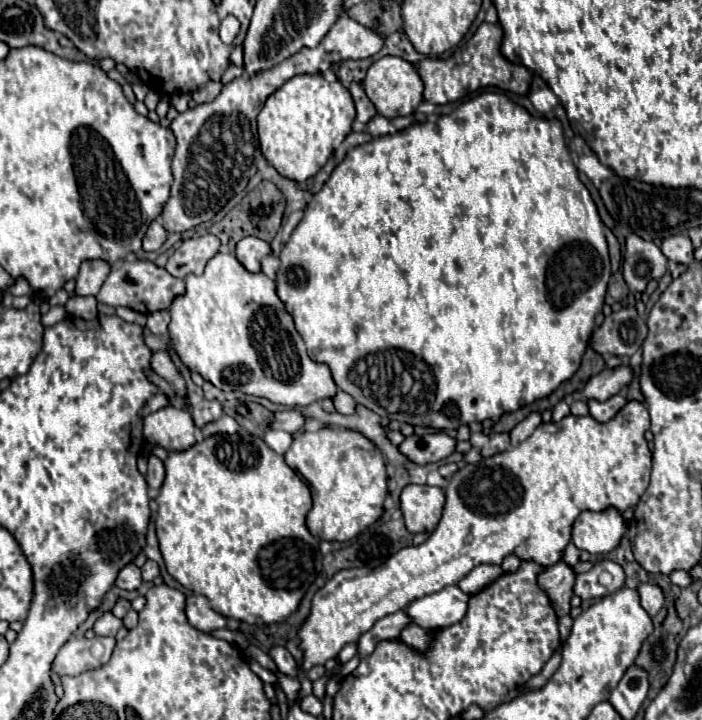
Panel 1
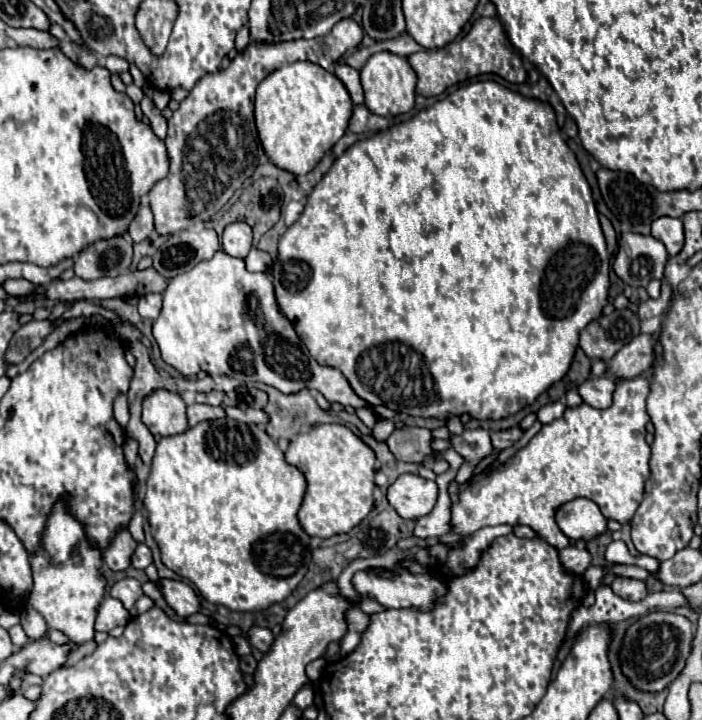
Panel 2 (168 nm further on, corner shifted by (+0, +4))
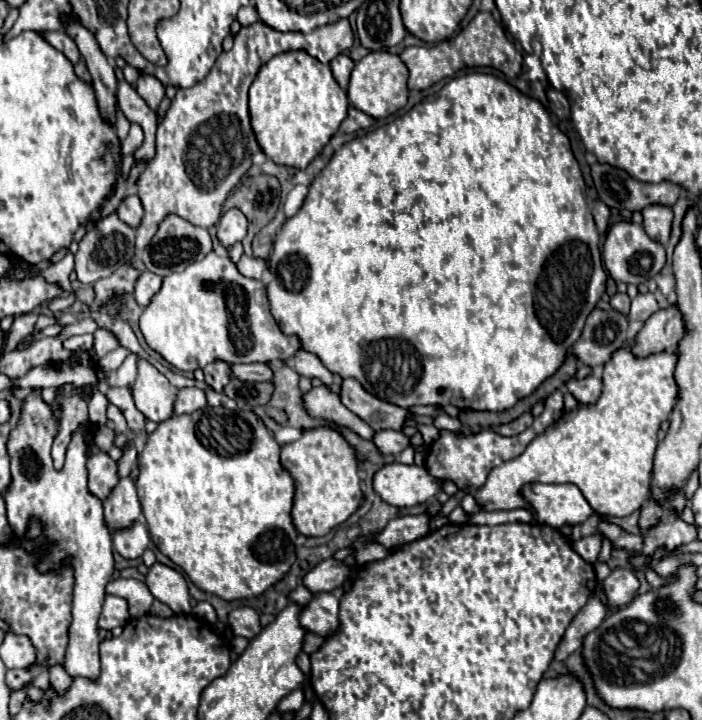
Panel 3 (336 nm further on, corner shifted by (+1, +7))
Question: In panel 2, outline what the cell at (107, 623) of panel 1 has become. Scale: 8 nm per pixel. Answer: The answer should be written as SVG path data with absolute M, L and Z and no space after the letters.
M107 597L99 609L97 621L95 621L95 631L111 631L117 625L127 625L129 621L129 611L123 607L119 599Z

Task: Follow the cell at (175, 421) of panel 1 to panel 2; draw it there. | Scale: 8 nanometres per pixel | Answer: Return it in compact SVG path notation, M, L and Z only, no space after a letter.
M157 389L143 399L143 423L155 435L177 435L183 433L187 425L185 403L181 395L169 389Z

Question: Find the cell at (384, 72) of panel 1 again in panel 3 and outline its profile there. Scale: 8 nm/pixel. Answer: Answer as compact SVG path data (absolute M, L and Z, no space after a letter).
M370 52L352 70L348 98L358 110L366 112L368 116L386 118L406 106L408 102L406 80L408 80L408 68L400 60L400 56L390 54L390 52Z

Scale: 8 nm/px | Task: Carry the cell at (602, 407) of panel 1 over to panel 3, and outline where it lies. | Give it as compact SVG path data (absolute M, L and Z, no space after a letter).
M588 376L584 380L578 380L578 378L572 378L566 388L574 394L574 398L580 402L580 404L594 404L600 394L602 394L602 380L596 378L596 376Z

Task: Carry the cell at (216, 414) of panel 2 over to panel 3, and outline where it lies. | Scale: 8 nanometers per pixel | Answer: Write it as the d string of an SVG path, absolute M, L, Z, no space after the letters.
M182 388L178 390L176 394L176 408L174 408L174 414L192 414L200 408L206 408L208 406L208 400L206 400L206 394L204 390L200 388Z

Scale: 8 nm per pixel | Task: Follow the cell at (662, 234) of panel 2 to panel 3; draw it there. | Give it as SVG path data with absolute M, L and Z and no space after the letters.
M654 204L652 208L644 208L642 216L644 216L644 230L648 232L648 236L652 236L652 240L666 246L670 238L672 218L674 218L672 210L668 206Z

